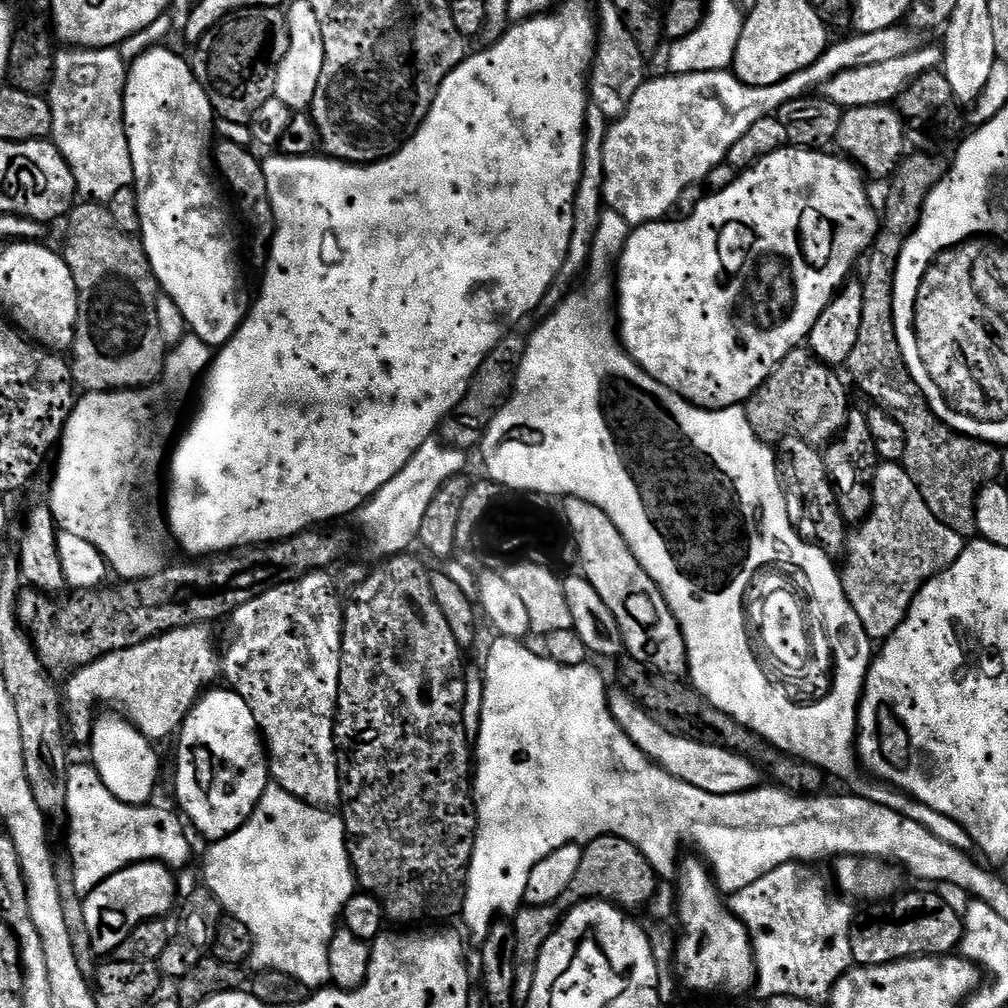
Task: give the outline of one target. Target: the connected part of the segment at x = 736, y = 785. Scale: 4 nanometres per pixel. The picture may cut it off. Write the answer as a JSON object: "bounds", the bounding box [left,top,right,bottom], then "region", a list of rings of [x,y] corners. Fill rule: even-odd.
{"bounds":[608,690,762,794],"region":[[[623,690],[609,691],[608,705],[620,729],[643,750],[649,760],[663,768],[667,775],[684,780],[690,786],[710,794],[738,794],[761,787],[762,780],[759,770],[756,769],[755,759],[731,748],[725,748],[723,744],[705,742],[703,739],[687,740],[684,736],[675,736],[674,733],[667,732],[662,725],[656,724],[660,722],[655,715],[640,707]]]}

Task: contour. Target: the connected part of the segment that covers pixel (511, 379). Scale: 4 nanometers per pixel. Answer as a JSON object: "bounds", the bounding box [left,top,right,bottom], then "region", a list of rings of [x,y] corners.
{"bounds":[438,342,522,450],"region":[[[505,342],[489,354],[482,362],[480,369],[468,384],[468,392],[452,415],[440,425],[438,432],[445,444],[451,448],[465,450],[479,449],[484,442],[484,435],[488,432],[490,422],[499,414],[501,408],[508,402],[516,383],[516,374],[520,366],[522,355],[521,345]]]}

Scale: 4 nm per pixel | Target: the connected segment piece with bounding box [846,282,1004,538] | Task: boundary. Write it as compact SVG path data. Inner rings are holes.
M894 282L863 285L862 326L846 365L847 375L850 380L852 375L851 383L856 383L872 402L891 412L898 426L906 430L906 454L902 463L918 486L926 506L959 536L975 537L976 499L987 484L999 477L996 475L1004 464L1004 456L1000 453L1003 451L995 444L964 436L938 419L902 358L902 346L898 346L894 326Z

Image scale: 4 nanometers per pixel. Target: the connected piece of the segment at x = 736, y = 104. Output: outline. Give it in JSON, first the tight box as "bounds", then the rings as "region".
{"bounds":[602,24,926,226],"region":[[[899,24],[892,27],[888,27],[884,30],[878,30],[872,33],[853,34],[849,40],[844,40],[840,44],[840,48],[844,53],[841,54],[840,60],[832,60],[839,54],[840,48],[836,45],[836,42],[829,43],[828,48],[818,58],[816,64],[810,65],[806,70],[802,70],[798,74],[794,74],[790,78],[786,78],[782,82],[774,82],[774,86],[746,86],[741,80],[735,76],[731,71],[725,70],[723,72],[691,72],[690,74],[682,74],[677,76],[675,74],[667,74],[668,76],[656,76],[653,78],[645,79],[642,86],[638,86],[638,94],[634,94],[633,101],[630,102],[630,106],[626,110],[624,116],[620,116],[618,119],[611,121],[608,126],[608,133],[606,134],[606,142],[604,143],[604,149],[602,150],[602,162],[604,163],[604,202],[607,211],[617,212],[622,214],[622,218],[629,226],[639,226],[642,224],[655,224],[656,221],[665,219],[669,215],[668,212],[676,203],[680,200],[680,195],[687,190],[691,184],[696,184],[699,180],[704,180],[716,167],[721,163],[722,165],[728,159],[728,151],[730,146],[734,146],[734,142],[738,142],[738,138],[742,138],[742,134],[746,134],[746,130],[750,130],[750,126],[754,126],[754,122],[758,122],[762,118],[767,116],[775,116],[777,110],[786,103],[788,100],[796,100],[799,96],[811,93],[813,90],[819,89],[827,80],[834,78],[839,72],[845,72],[851,68],[857,68],[858,66],[874,66],[875,64],[881,64],[882,62],[894,61],[896,58],[906,57],[907,54],[916,53],[918,49],[925,47],[926,40],[923,40],[923,36],[919,31],[913,30],[911,27]]]}

